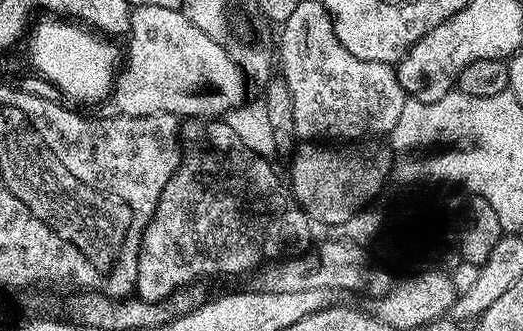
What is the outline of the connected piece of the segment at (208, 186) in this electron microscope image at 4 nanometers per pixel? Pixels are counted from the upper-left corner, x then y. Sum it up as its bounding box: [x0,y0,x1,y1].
[134,120,312,302]

